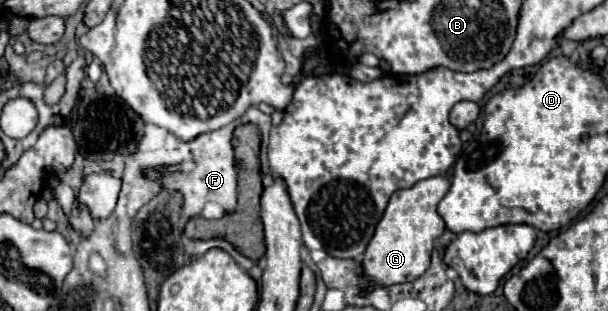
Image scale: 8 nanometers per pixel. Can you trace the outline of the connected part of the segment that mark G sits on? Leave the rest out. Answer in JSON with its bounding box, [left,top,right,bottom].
[360,175,450,287]

